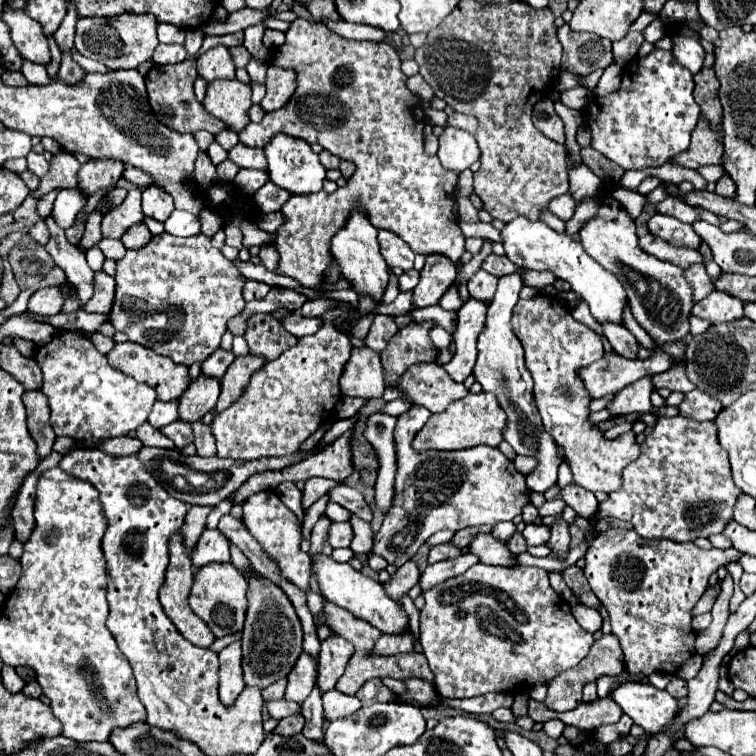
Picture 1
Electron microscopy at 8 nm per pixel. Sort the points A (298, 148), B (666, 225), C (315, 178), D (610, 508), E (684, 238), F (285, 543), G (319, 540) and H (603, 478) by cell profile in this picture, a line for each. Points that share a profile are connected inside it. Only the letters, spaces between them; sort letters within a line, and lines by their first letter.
A C
B E
D
F
G
H

